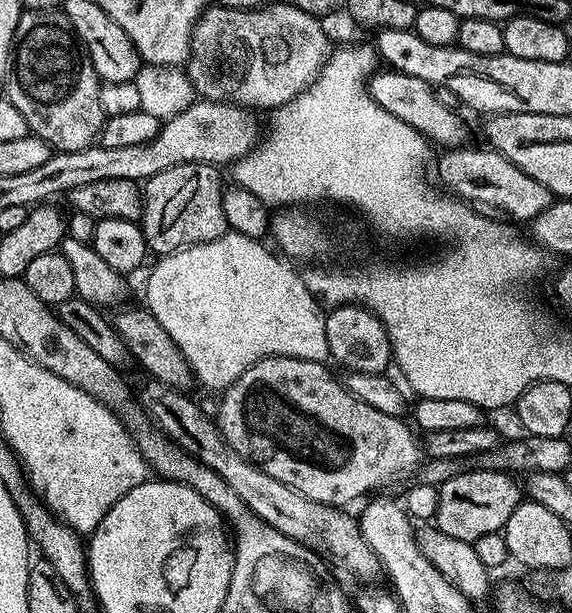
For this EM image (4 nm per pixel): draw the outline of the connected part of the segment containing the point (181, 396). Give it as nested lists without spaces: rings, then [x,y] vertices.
[[[148,380],[148,383],[138,390],[138,401],[149,415],[156,414],[155,421],[159,423],[165,434],[174,435],[174,441],[202,464],[206,464],[206,468],[210,468],[214,472],[218,472],[218,476],[222,476],[222,480],[226,480],[226,484],[230,484],[230,488],[234,488],[234,492],[238,492],[238,496],[244,501],[244,505],[260,519],[261,522],[270,524],[278,532],[282,532],[287,538],[292,538],[296,542],[312,544],[315,538],[321,538],[324,546],[329,550],[331,556],[336,560],[337,564],[346,570],[350,570],[354,575],[360,578],[372,578],[377,573],[381,573],[382,567],[378,556],[370,548],[370,544],[366,544],[366,540],[360,535],[360,524],[355,517],[352,518],[343,509],[335,506],[323,506],[320,502],[310,500],[306,496],[302,496],[294,488],[290,488],[286,484],[282,484],[282,480],[274,480],[274,476],[266,476],[264,470],[260,470],[253,462],[246,461],[241,454],[236,451],[220,432],[220,427],[215,421],[212,422],[204,415],[204,410],[183,390],[174,390],[170,386],[162,386],[155,380]]]

